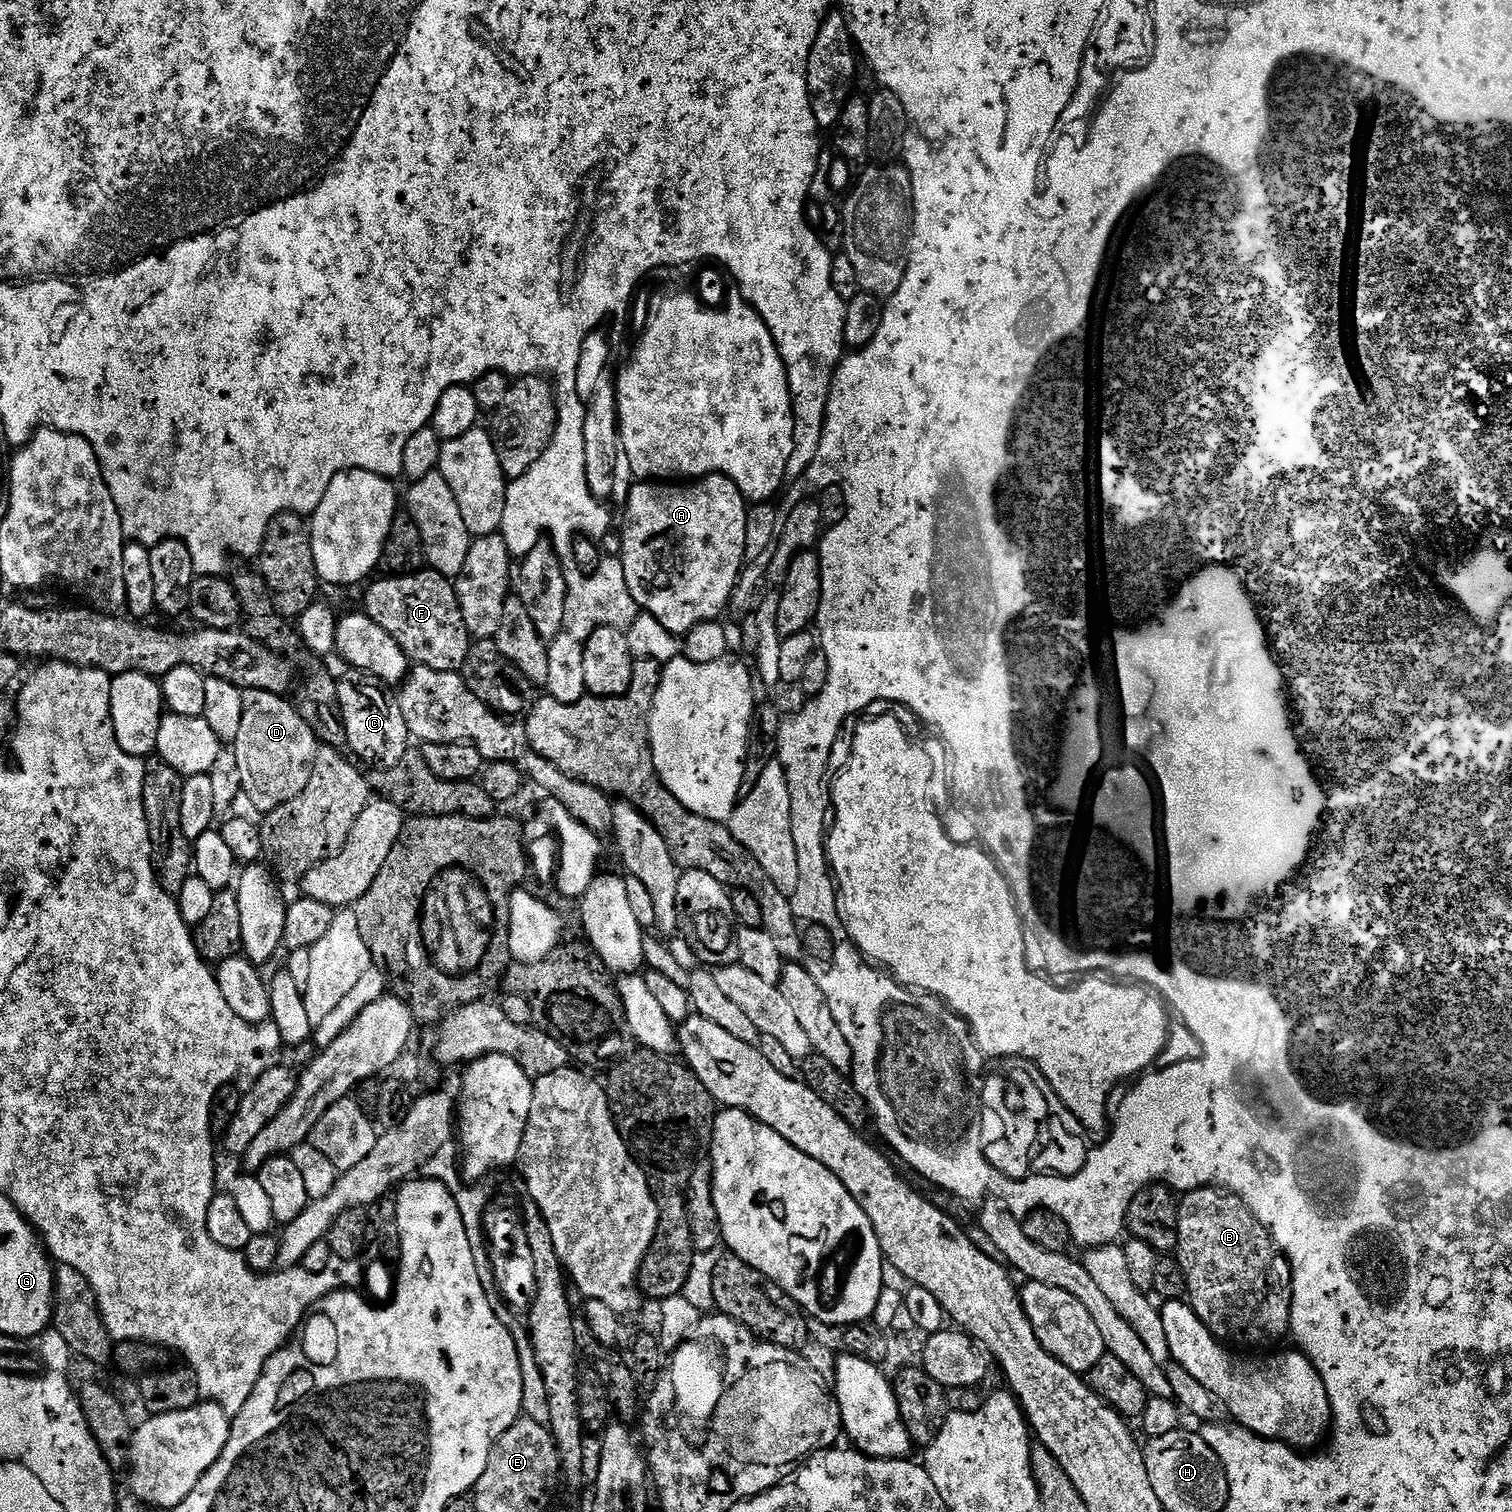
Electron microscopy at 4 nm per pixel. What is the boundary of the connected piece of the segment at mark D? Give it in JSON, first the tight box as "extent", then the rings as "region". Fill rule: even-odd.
{"extent":[234,688,317,814],"region":[[[253,688],[244,692],[242,727],[234,745],[236,772],[240,775],[242,792],[261,814],[275,813],[306,790],[317,747],[315,730],[301,718],[299,707],[291,699]]]}

